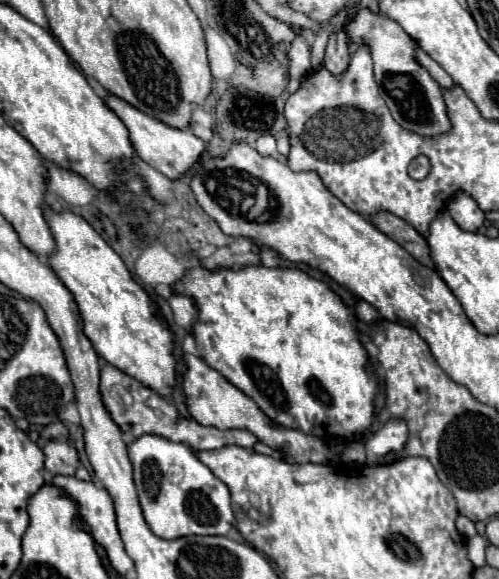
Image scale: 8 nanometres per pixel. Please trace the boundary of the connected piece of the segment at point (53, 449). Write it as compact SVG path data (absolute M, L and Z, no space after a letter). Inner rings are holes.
M52 440L44 448L46 456L46 470L52 474L62 474L62 476L74 476L76 468L80 466L78 452L72 444L62 442L62 440Z

